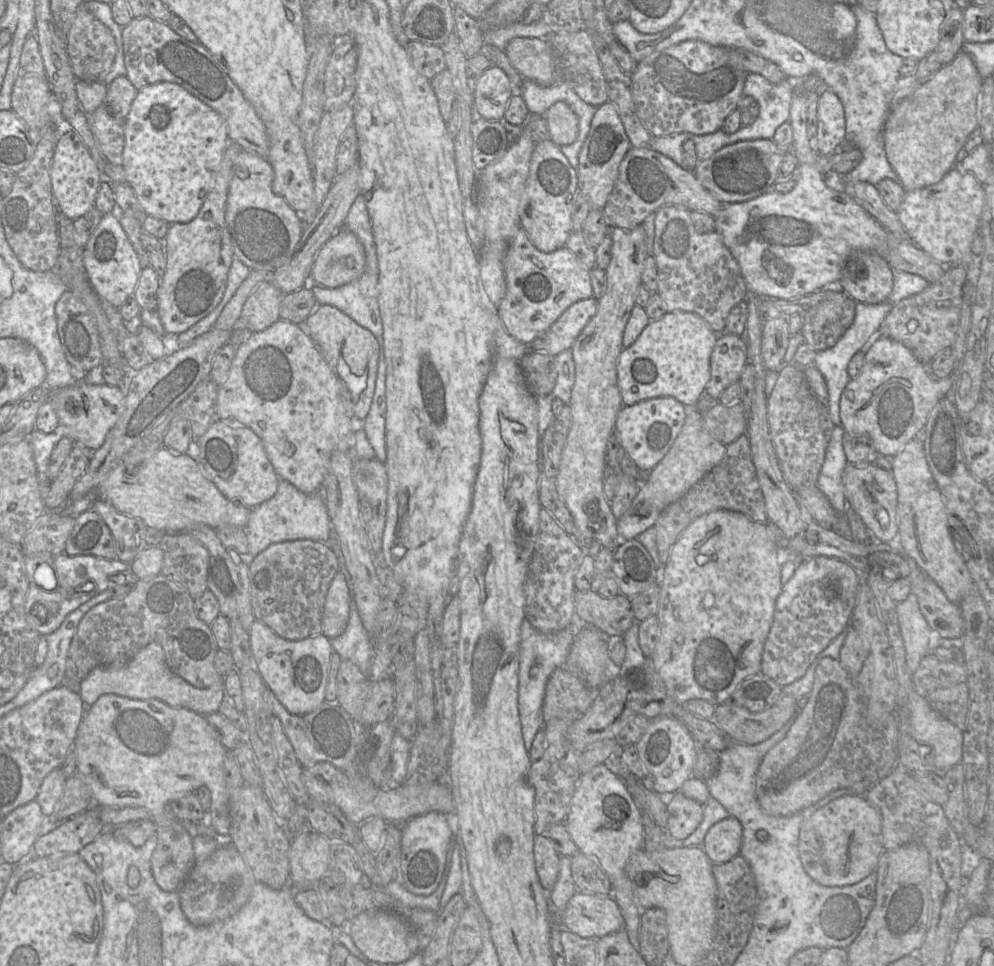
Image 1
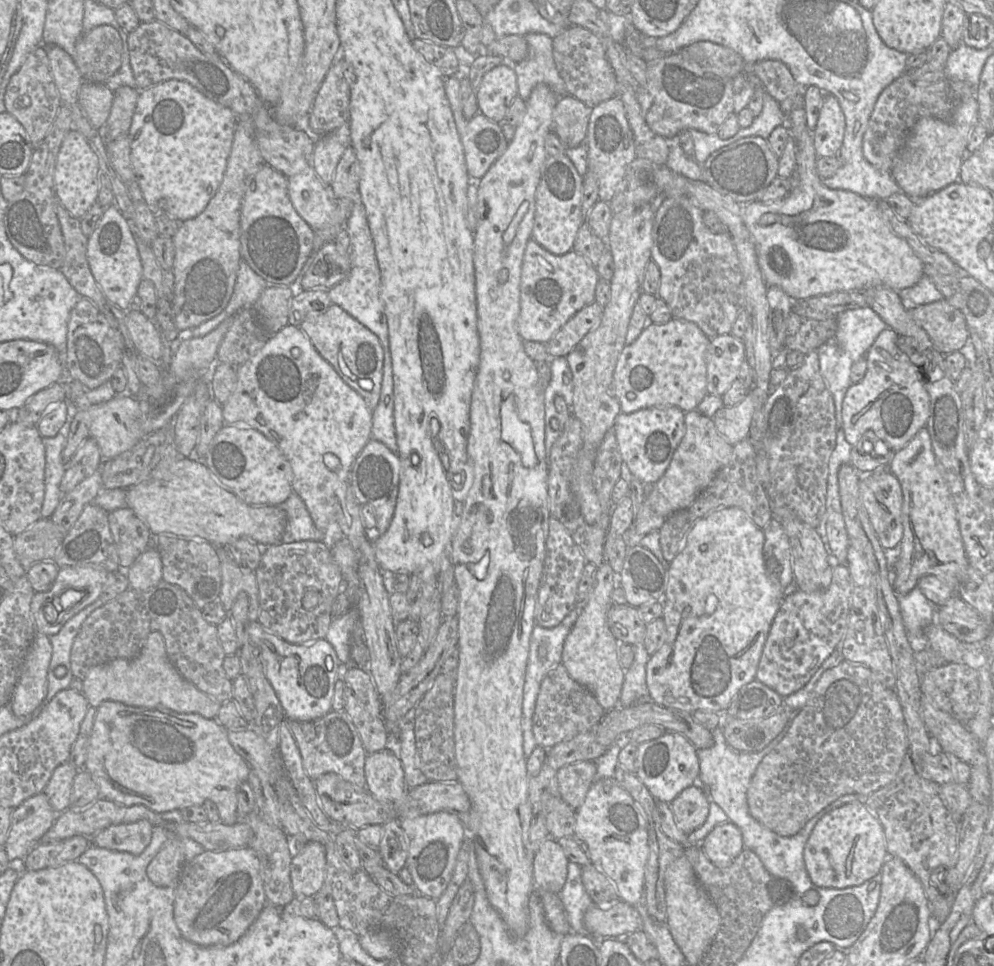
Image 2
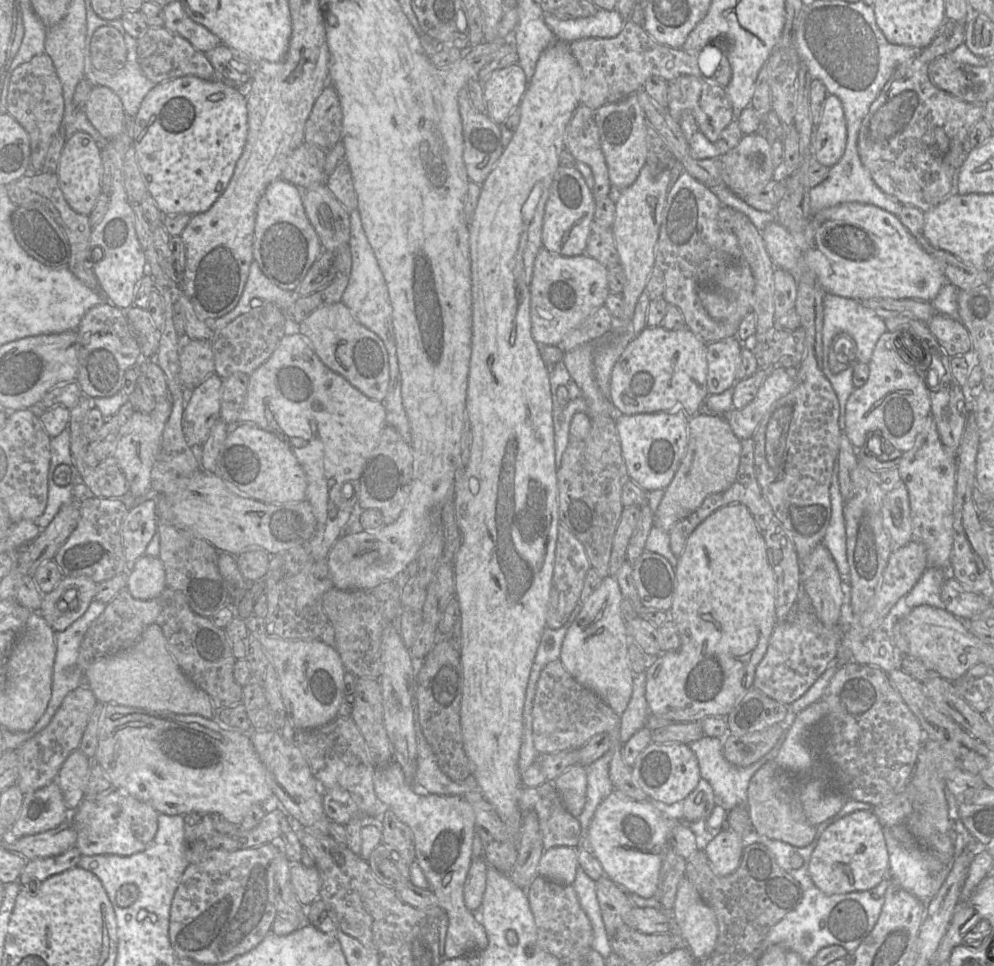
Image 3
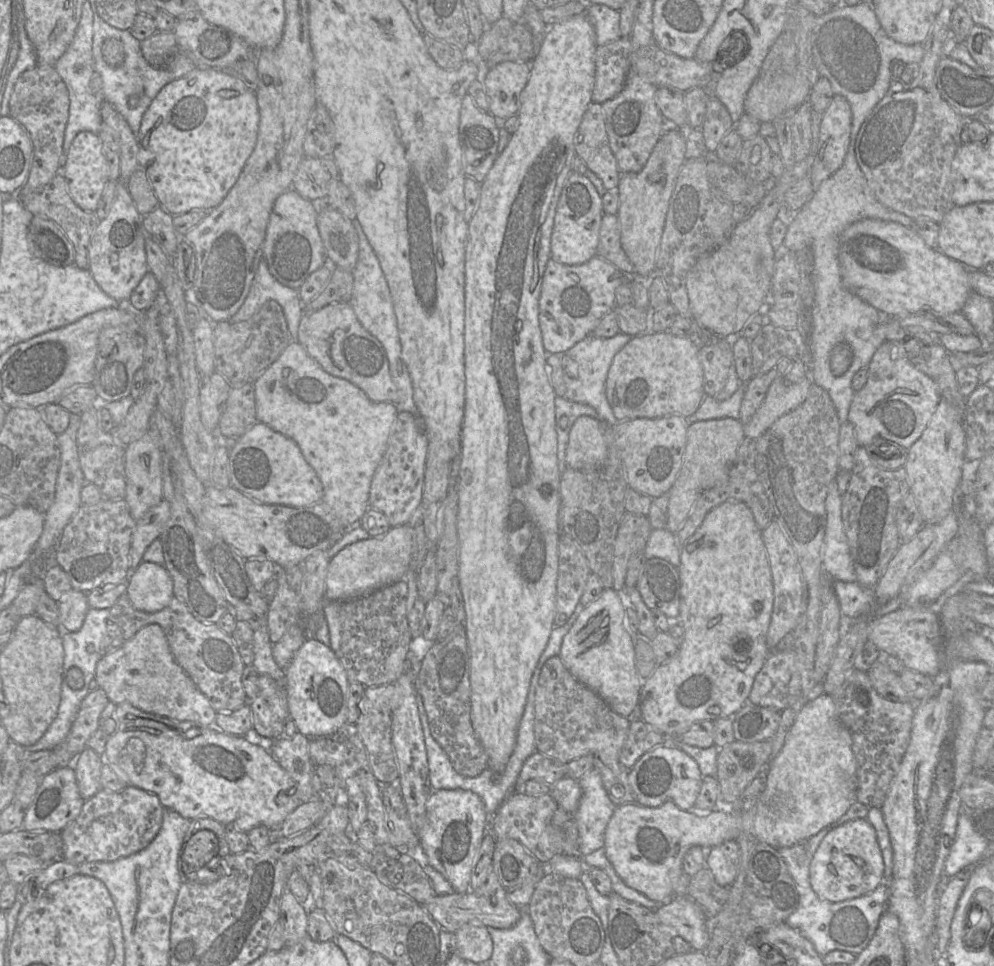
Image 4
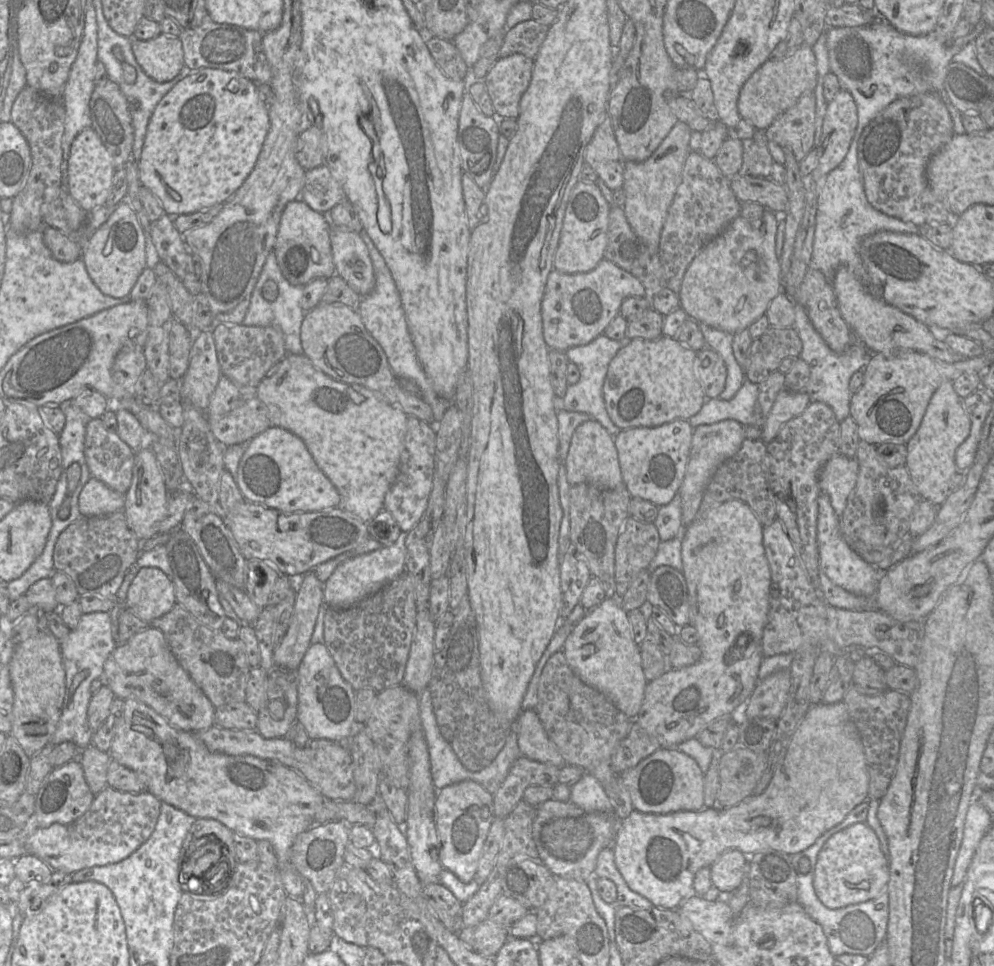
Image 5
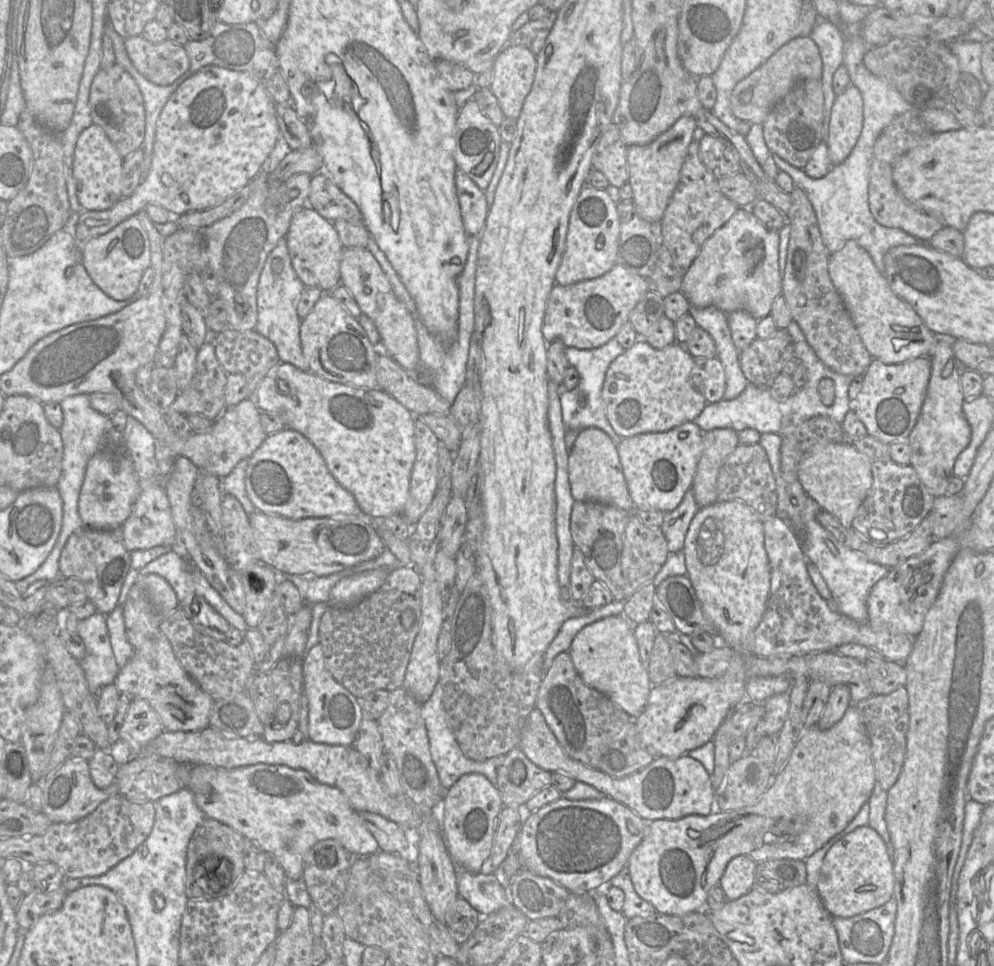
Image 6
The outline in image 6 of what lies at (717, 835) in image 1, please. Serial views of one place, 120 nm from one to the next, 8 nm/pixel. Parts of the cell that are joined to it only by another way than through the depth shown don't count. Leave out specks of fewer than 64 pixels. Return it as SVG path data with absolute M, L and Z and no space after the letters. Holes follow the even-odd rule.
M747 855L729 861L719 881L727 900L738 899L754 888L756 867L757 863Z

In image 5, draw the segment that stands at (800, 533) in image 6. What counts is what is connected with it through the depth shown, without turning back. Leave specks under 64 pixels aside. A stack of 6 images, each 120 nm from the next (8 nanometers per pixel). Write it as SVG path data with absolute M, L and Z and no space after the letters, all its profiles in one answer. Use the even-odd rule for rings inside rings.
M825 493L818 496L817 546L819 567L835 585L855 595L874 599L882 572L862 559L845 542L841 534L840 517L834 512L830 498Z

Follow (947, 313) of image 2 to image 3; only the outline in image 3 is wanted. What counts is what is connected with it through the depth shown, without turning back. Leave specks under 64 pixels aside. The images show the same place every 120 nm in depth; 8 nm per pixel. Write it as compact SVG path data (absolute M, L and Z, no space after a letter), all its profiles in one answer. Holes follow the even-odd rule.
M937 312L926 324L948 356L963 356L972 349L969 332L960 320Z

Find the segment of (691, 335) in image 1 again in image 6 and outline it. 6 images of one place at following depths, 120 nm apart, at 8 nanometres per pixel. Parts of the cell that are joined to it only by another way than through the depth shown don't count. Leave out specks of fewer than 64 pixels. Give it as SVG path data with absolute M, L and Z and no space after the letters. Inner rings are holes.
M639 338L630 348L624 350L610 364L602 389L606 415L616 433L624 438L639 433L667 431L684 422L695 420L707 402L705 396L692 385L691 371L694 367L695 358L680 343L656 349Z

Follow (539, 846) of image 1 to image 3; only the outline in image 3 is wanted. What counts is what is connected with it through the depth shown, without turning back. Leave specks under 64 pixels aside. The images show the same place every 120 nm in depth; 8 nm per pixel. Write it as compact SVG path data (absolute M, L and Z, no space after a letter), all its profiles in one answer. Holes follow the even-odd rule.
M556 846L543 852L537 872L553 882L572 885L578 868L577 850L575 847Z

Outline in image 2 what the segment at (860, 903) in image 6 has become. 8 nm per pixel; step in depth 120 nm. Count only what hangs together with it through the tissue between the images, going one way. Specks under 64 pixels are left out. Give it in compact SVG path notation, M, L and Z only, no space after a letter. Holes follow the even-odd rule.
M853 801L825 814L815 825L804 847L806 869L812 882L822 888L859 886L881 872L888 856L884 828L862 801Z

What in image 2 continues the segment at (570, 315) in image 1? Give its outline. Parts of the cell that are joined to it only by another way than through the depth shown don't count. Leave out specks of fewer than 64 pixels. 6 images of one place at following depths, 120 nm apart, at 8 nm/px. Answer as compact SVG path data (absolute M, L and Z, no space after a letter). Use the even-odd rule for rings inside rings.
M597 301L579 310L545 344L550 357L566 357L601 322L603 310Z

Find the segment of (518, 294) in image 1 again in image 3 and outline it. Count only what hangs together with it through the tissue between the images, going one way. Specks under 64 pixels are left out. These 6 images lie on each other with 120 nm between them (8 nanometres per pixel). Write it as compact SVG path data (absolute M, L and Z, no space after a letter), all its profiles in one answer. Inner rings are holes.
M542 247L534 261L530 284L531 333L537 344L557 346L595 309L603 306L610 291L607 268L586 254L561 256Z

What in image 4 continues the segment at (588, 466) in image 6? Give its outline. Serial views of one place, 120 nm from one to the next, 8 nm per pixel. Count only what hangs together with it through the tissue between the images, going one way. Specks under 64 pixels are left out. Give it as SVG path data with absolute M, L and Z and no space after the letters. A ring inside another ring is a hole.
M588 415L579 416L569 434L566 464L574 469L597 469L608 457L605 421Z

